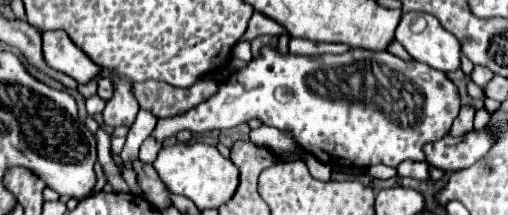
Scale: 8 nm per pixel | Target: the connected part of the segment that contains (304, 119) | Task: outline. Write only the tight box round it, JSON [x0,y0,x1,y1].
[153,46,461,168]

